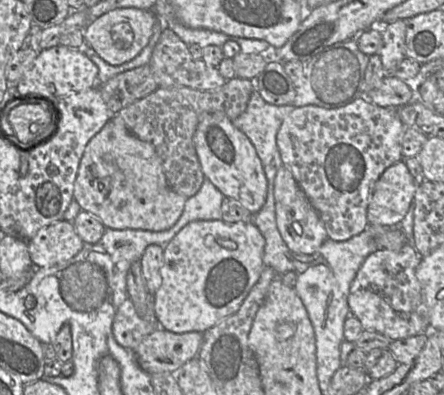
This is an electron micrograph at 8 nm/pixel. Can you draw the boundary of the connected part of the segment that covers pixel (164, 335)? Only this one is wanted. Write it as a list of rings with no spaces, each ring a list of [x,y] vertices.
[[[158,328],[133,350],[139,366],[148,374],[175,374],[187,361],[195,358],[204,342],[204,333],[173,333]]]

